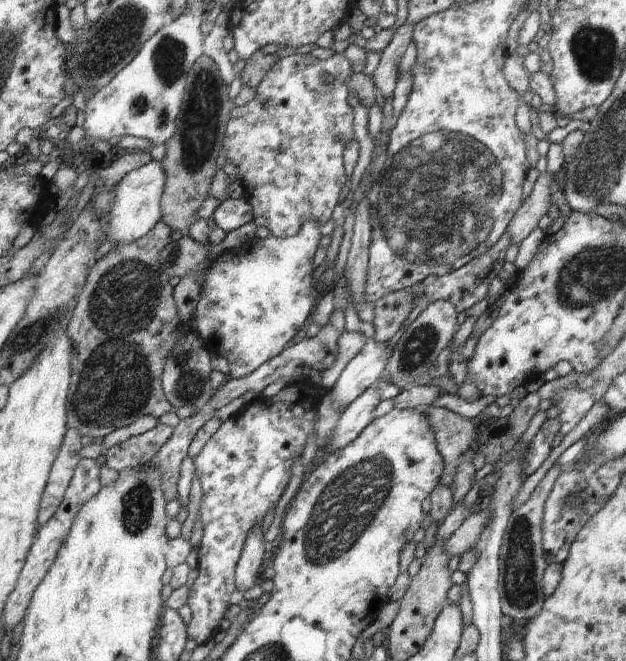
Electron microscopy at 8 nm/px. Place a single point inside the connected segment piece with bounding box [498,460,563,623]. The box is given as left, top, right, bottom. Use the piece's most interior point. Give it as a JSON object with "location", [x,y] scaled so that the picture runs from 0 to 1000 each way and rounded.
{"location":[834,853]}

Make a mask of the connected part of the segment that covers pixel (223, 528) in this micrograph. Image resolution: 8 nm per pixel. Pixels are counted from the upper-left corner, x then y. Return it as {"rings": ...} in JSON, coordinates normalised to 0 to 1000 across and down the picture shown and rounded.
{"rings":[[[466,575],[439,599],[411,601],[367,629],[329,669],[319,687],[310,693],[312,720],[323,735],[318,781],[326,802],[316,826],[316,874],[300,893],[299,915],[307,923],[307,938],[299,946],[299,965],[319,974],[339,971],[361,946],[358,929],[367,915],[367,900],[375,896],[375,859],[403,799],[420,787],[428,773],[442,766],[465,722],[470,696],[486,684],[492,660],[503,651],[506,614],[519,599],[511,582],[492,576]]]}

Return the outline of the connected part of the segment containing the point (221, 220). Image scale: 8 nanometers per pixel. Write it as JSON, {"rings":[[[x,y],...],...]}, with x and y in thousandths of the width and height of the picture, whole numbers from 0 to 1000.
{"rings":[[[393,300],[359,301],[348,309],[339,330],[356,351],[366,352],[404,334],[404,316]]]}

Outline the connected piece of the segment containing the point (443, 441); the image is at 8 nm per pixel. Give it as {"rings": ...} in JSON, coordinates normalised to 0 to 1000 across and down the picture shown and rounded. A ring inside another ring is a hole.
{"rings":[[[668,614],[665,623],[674,623],[693,654],[698,681],[709,699],[708,717],[703,729],[709,735],[722,737],[728,708],[735,702],[735,690],[748,679],[759,676],[767,640],[757,634],[738,632],[712,617]]]}

